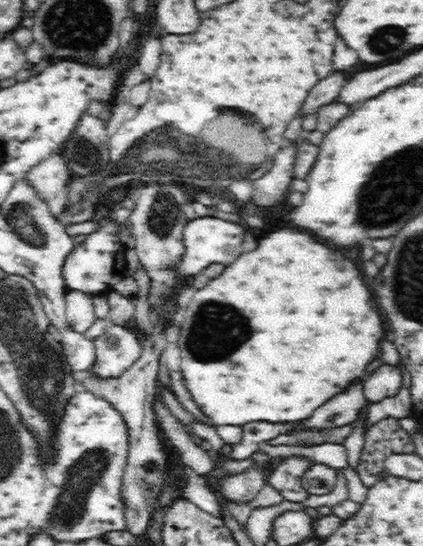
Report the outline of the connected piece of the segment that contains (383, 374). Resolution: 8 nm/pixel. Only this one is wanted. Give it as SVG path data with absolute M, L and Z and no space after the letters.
M381 363L371 369L371 377L365 381L365 397L367 404L381 401L386 397L393 397L402 387L402 374L397 366Z

